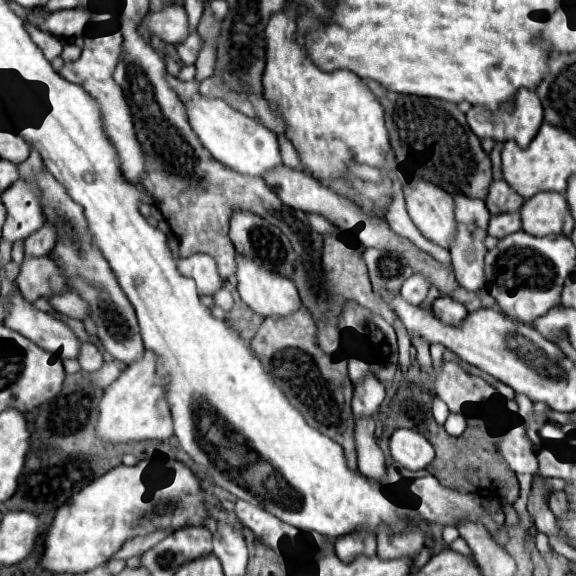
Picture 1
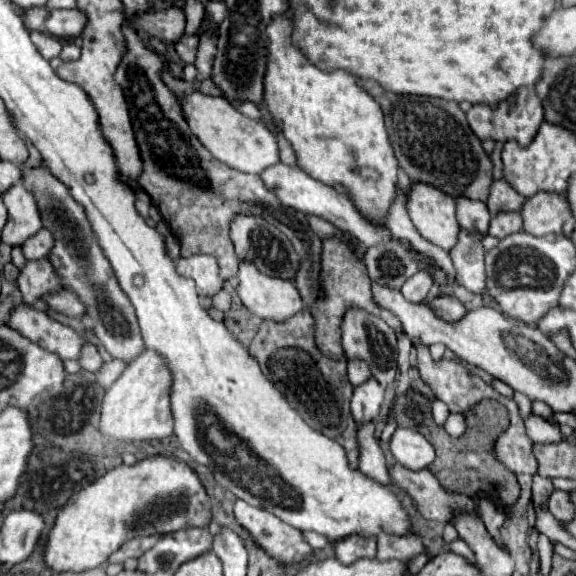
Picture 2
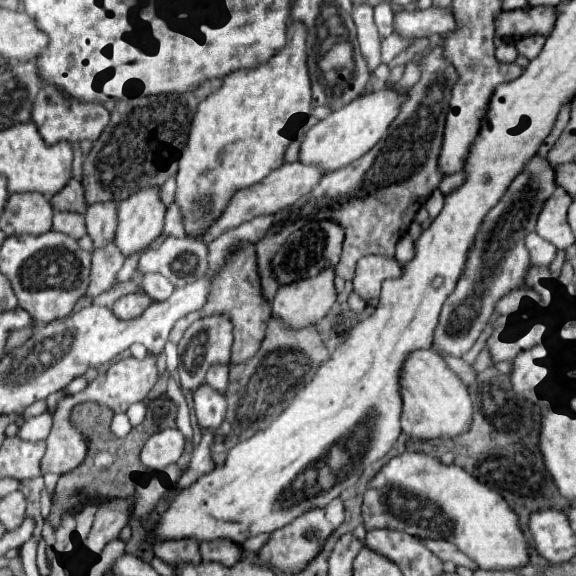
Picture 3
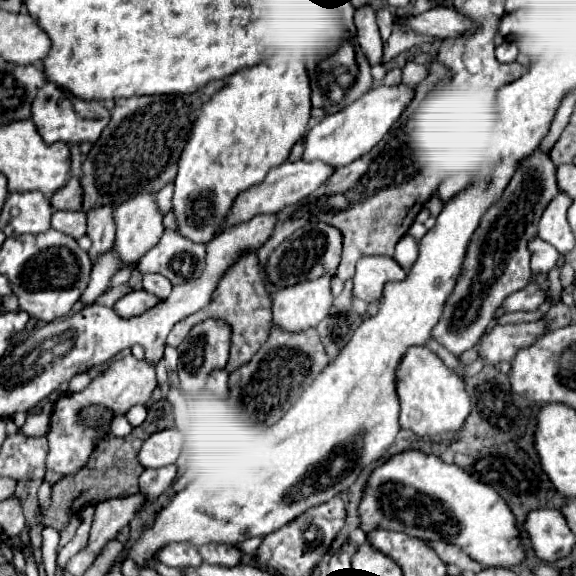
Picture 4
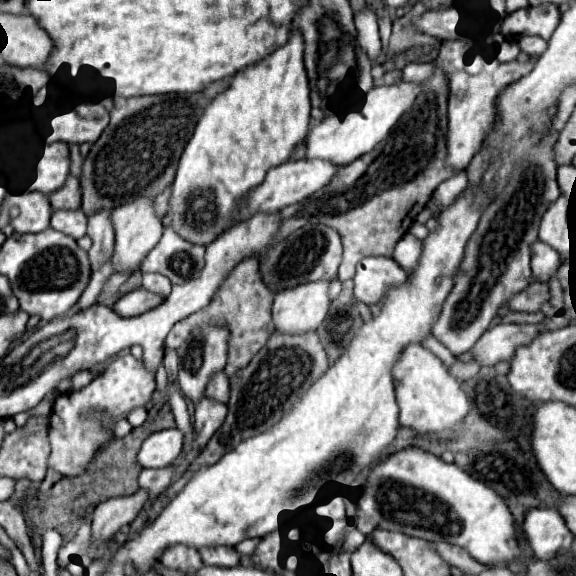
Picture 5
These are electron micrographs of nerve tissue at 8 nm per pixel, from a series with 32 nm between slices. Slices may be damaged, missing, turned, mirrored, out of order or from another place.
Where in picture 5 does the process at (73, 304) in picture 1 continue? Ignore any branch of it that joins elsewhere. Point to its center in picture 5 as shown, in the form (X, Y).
(537, 295)

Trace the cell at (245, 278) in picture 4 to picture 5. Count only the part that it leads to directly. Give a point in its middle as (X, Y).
(242, 307)

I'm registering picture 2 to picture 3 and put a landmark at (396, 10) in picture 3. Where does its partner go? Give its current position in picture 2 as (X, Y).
(179, 10)

